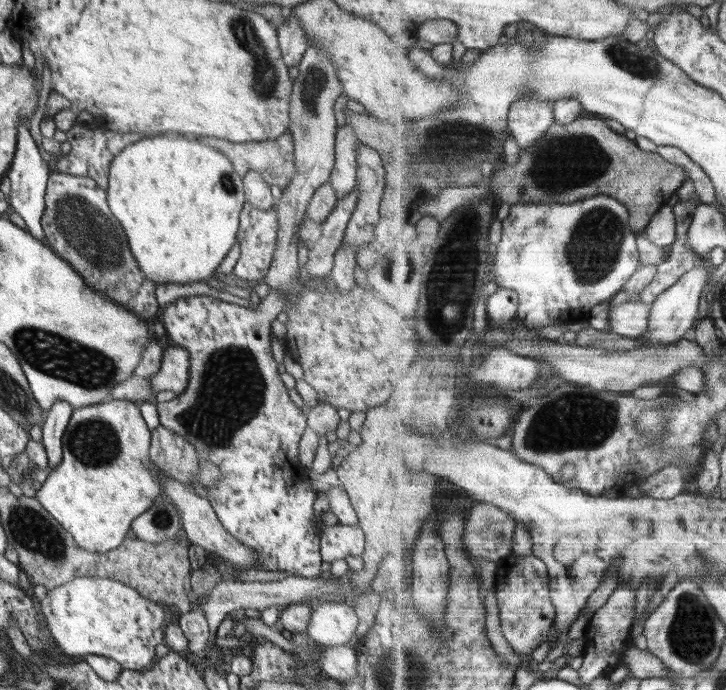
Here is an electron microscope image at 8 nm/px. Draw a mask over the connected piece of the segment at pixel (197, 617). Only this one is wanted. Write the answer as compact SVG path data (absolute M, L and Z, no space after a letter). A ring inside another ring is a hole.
M191 605L191 610L181 615L178 624L187 638L188 652L203 655L210 640L206 613L198 605Z

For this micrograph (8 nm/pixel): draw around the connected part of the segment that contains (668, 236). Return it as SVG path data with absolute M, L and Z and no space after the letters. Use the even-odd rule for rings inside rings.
M666 205L652 220L647 229L649 240L659 248L669 250L679 240L679 221L676 207Z

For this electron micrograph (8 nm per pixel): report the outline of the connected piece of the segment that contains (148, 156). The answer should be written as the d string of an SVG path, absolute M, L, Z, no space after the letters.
M160 134L160 136L152 136L152 138L138 139L138 142L126 146L112 160L109 170L108 191L108 210L113 218L118 218L117 222L122 235L126 237L130 254L134 256L140 267L140 272L154 284L189 284L192 282L207 282L212 278L214 273L218 272L220 263L223 262L227 254L230 252L232 245L237 241L237 233L239 230L240 214L242 213L243 204L245 203L245 192L243 187L243 177L241 177L234 168L232 161L219 149L213 145L201 143L198 139L192 139L191 136L182 134Z

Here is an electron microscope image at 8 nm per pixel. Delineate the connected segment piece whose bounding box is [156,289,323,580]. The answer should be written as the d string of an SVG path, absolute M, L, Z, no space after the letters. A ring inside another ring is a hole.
M270 289L268 295L264 299L261 299L260 304L247 308L224 302L220 299L211 298L207 295L183 296L162 307L158 318L158 320L164 324L167 335L170 336L172 342L175 342L178 347L184 348L184 350L190 354L191 363L191 366L189 366L189 383L183 394L179 394L176 399L156 404L157 411L159 412L159 423L164 426L164 428L169 428L170 430L181 434L193 447L196 447L200 456L204 455L206 460L214 463L216 468L221 470L221 478L217 478L215 484L211 484L210 487L205 488L205 494L207 495L210 504L212 504L212 509L216 511L220 522L224 525L224 528L226 528L232 536L235 536L236 540L249 546L253 551L256 551L259 554L259 560L253 562L253 564L249 564L249 566L233 564L233 562L228 562L225 558L218 556L221 562L215 567L221 572L223 580L238 580L235 577L236 571L243 571L244 569L249 568L258 570L284 570L284 572L287 572L290 575L296 574L297 576L308 578L323 575L320 570L320 566L322 566L323 562L320 556L320 532L318 531L318 525L316 525L315 522L316 514L314 514L314 504L318 495L307 483L310 469L304 466L299 460L299 442L307 425L307 416L302 413L300 407L292 403L292 400L288 396L288 389L284 383L282 383L282 379L280 379L282 368L275 362L272 350L269 347L273 338L270 324L273 320L276 320L276 316L278 316L280 312L286 309L285 306L284 293L280 293L280 291L276 291L276 289Z

